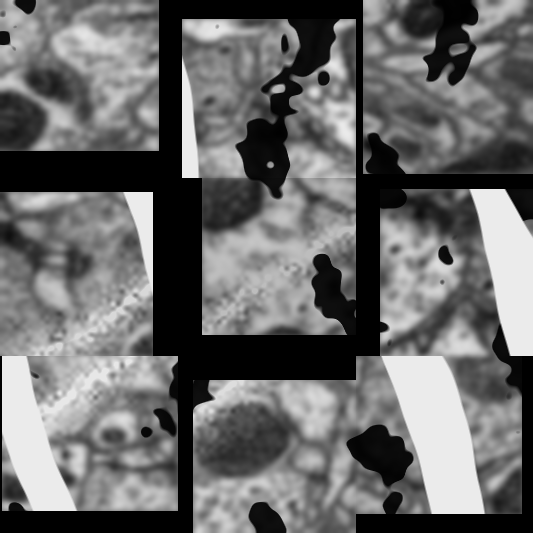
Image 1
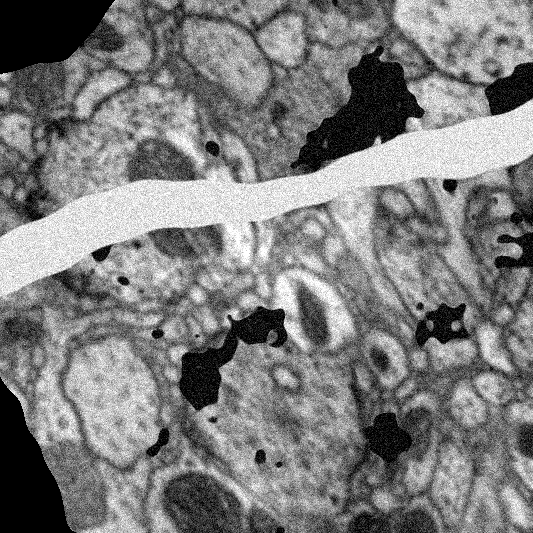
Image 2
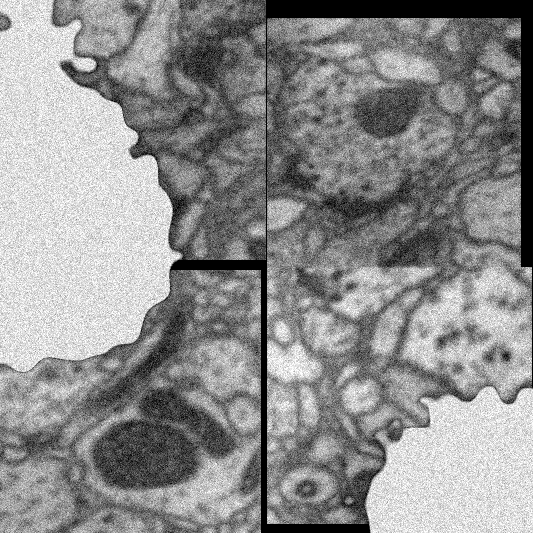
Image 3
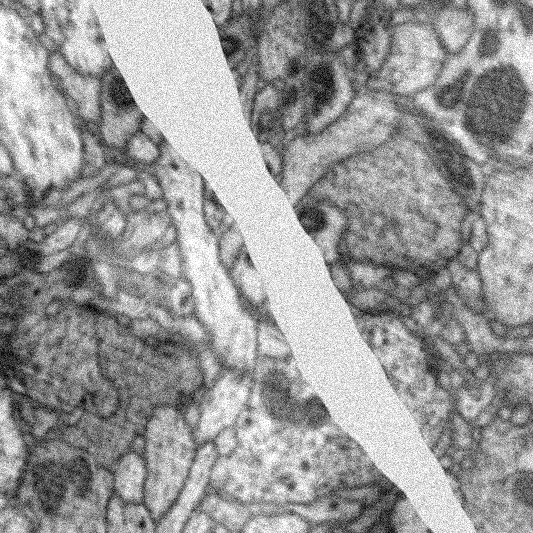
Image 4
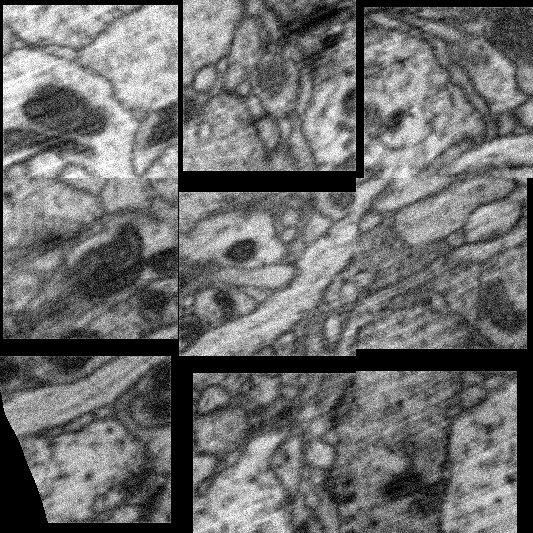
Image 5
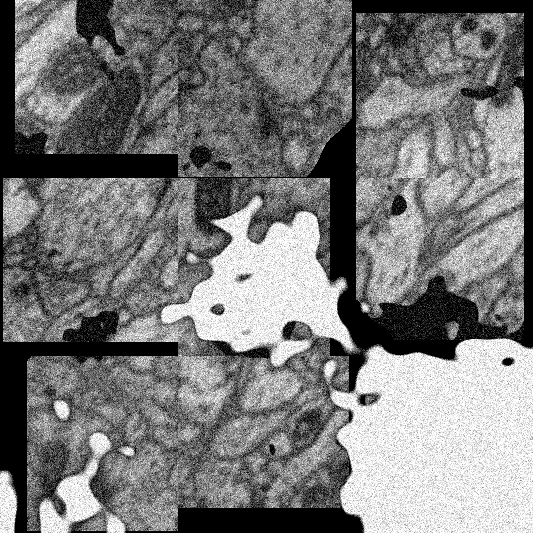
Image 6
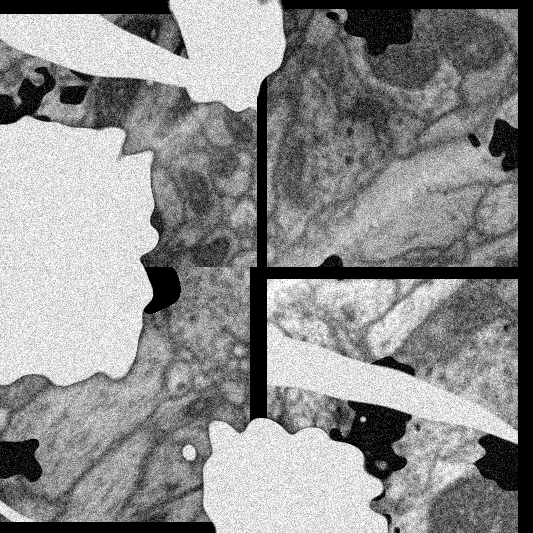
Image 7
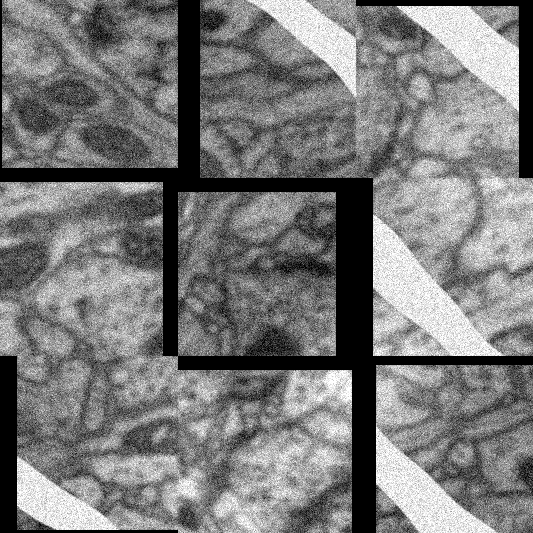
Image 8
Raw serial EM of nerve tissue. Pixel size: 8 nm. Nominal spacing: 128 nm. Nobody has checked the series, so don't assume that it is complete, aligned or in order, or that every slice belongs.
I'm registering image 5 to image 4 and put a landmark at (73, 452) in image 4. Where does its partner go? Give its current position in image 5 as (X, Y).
(487, 301)

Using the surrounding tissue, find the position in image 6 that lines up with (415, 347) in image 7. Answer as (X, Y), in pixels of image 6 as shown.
(154, 223)

